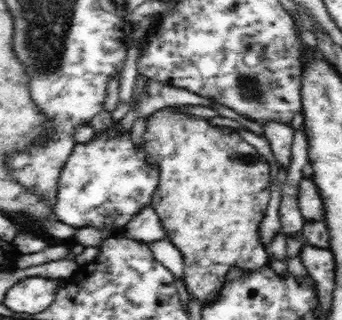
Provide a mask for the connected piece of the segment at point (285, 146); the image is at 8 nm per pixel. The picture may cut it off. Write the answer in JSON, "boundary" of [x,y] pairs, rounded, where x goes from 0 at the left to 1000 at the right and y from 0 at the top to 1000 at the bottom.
{"boundary":[[[784,381],[769,394],[769,419],[789,447],[801,506],[816,525],[842,525],[851,513],[851,459],[860,406],[851,391],[813,381]]]}

